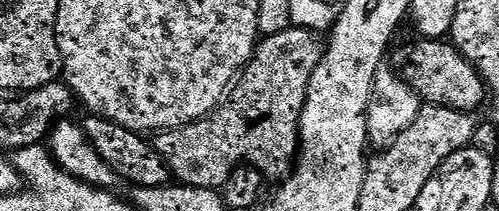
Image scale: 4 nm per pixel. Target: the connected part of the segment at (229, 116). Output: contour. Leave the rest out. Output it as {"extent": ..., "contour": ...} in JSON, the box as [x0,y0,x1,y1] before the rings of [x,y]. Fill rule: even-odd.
{"extent":[155,27,323,190],"contour":[[[290,27],[279,35],[261,37],[248,65],[241,70],[231,92],[213,112],[178,129],[158,132],[155,144],[163,163],[180,184],[204,189],[221,190],[238,165],[251,165],[266,179],[289,176],[297,159],[301,135],[301,116],[315,67],[319,67],[323,41],[316,32]]]}

